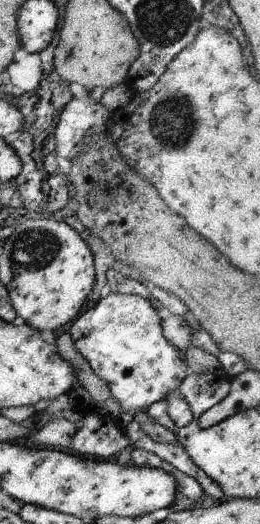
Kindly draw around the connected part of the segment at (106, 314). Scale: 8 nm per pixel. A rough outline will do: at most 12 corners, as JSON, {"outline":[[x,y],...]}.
{"outline":[[111,290],[69,327],[125,414],[192,373],[148,298]]}

